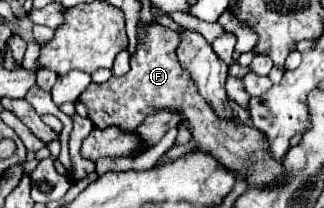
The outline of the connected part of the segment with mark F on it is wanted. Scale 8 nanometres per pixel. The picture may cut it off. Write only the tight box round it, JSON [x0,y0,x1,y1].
[80,22,282,186]

